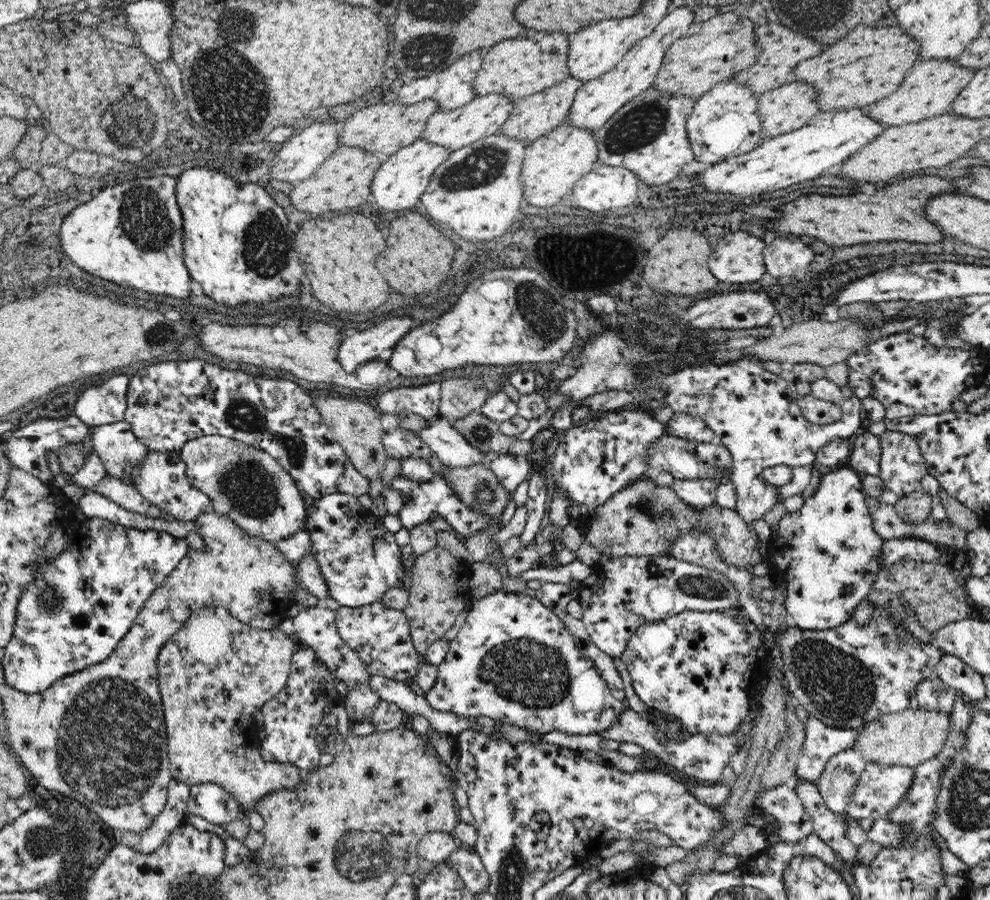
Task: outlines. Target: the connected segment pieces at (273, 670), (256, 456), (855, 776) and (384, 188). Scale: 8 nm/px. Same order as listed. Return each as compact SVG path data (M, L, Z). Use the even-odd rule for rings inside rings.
M204 608L198 610L181 628L176 635L171 638L170 642L160 650L158 654L158 683L160 683L160 691L164 705L164 718L166 723L166 732L168 733L168 754L170 772L174 779L182 781L190 786L205 782L213 782L224 789L228 790L234 798L238 800L243 813L246 814L253 810L255 802L259 798L270 791L278 790L279 788L294 788L300 782L300 768L296 764L290 762L277 763L274 761L266 761L260 753L260 748L254 742L254 734L257 734L256 720L254 714L261 710L270 700L273 700L278 694L284 691L288 676L290 676L292 656L296 652L295 637L288 635L282 630L255 630L238 621L234 616L230 615L225 608Z
M208 435L188 440L179 453L186 463L190 483L212 499L213 510L232 517L249 535L276 543L305 530L310 500L300 492L292 475L266 451L225 436Z
M850 747L831 756L818 782L819 793L837 815L845 812L853 788L867 765L862 751Z
M420 138L413 144L400 148L398 152L389 157L383 158L381 165L375 170L374 180L370 183L370 192L376 200L376 204L384 212L400 212L400 210L408 210L408 208L414 210L420 195L428 186L434 169L443 163L449 154L449 150L430 145Z

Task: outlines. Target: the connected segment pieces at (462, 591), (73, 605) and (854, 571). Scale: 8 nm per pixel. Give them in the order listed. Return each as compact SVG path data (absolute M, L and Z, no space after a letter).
M435 547L417 555L408 588L410 601L402 612L407 617L413 645L421 657L431 644L444 638L446 632L454 626L465 602L470 600L470 574L470 564L457 560L444 548Z
M88 517L88 521L80 528L78 537L72 539L70 547L65 549L57 560L54 560L54 564L42 564L40 566L37 580L24 592L20 602L18 602L19 614L15 621L14 633L12 634L12 640L8 642L8 646L5 646L5 655L2 661L5 684L25 694L41 694L51 688L52 684L58 682L60 678L75 672L82 672L85 668L104 662L116 650L120 640L133 628L135 619L138 612L140 612L139 610L143 608L144 602L152 596L152 592L157 590L158 586L164 583L168 573L178 566L180 560L188 555L188 550L189 546L186 538L170 535L166 531L137 529L102 518Z
M847 465L822 474L817 490L804 501L800 510L784 515L777 532L768 540L770 553L787 562L771 569L778 583L787 586L785 607L791 623L800 631L824 631L847 624L855 616L856 608L867 600L872 584L882 570L880 550L884 540L874 530L862 478L858 471Z

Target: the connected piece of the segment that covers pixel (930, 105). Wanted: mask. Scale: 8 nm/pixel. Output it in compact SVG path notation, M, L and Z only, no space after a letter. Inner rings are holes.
M948 58L944 62L938 62L938 60L922 62L922 64L910 68L910 72L904 78L904 84L900 84L892 96L872 104L870 110L866 112L866 116L870 116L874 122L882 124L884 128L890 128L890 126L920 122L920 120L946 114L950 111L956 96L970 84L974 73L970 69L958 67L952 58Z

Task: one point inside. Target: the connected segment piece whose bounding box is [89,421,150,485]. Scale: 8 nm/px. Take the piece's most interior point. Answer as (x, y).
(120, 451)

